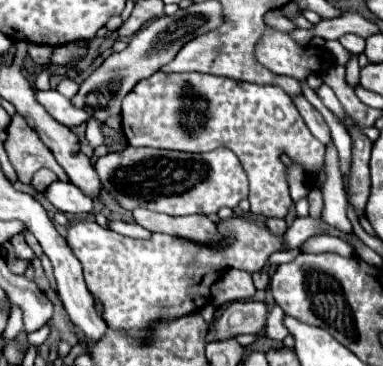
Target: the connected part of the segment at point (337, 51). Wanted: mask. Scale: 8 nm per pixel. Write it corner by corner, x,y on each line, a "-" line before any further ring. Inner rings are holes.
327,41
327,51
331,53
331,57
337,65
347,65
351,53
339,41

